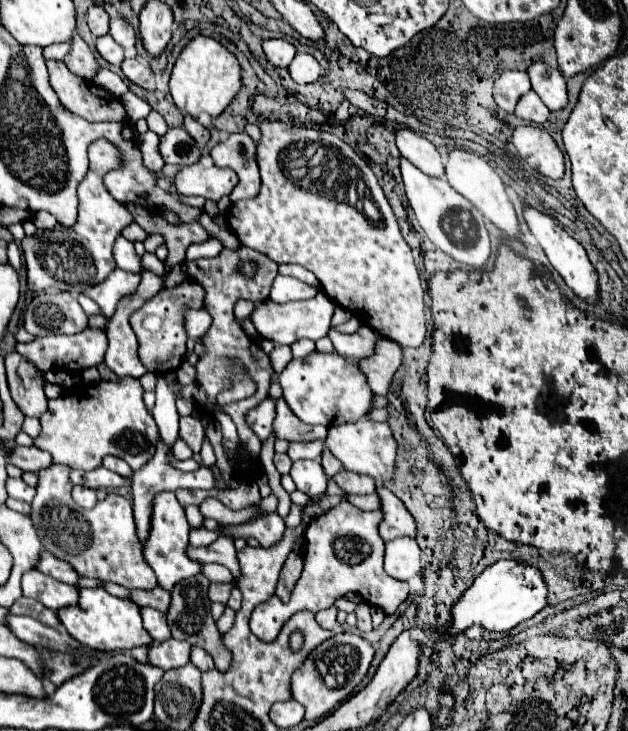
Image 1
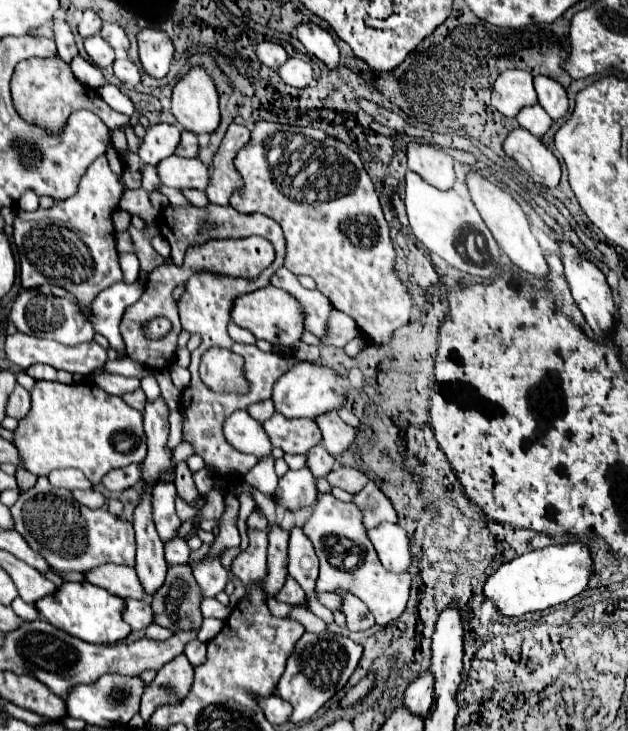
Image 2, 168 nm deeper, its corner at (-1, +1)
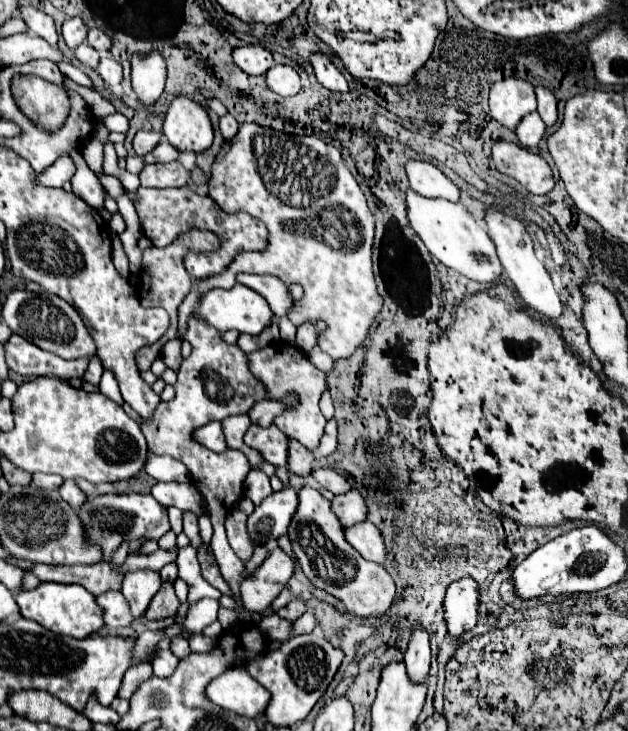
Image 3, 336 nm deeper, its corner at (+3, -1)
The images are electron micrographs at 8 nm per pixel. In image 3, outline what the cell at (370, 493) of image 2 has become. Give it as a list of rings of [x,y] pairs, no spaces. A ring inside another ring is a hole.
[[[352,488],[342,496],[334,496],[330,504],[332,504],[332,512],[336,514],[342,526],[352,526],[366,520],[366,502],[356,488]]]

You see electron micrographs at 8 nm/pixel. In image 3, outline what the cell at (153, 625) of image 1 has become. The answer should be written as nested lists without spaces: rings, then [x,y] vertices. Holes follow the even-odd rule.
[[[104,592],[96,598],[96,602],[100,602],[100,608],[104,610],[104,626],[106,626],[106,622],[112,622],[112,624],[108,624],[108,628],[128,626],[134,620],[128,604],[120,592]]]

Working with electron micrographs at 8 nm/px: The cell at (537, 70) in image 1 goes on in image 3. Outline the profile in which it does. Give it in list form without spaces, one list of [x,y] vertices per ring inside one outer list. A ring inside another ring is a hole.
[[[536,86],[536,98],[538,98],[538,114],[544,120],[546,126],[552,126],[558,120],[556,112],[556,98],[548,88]]]

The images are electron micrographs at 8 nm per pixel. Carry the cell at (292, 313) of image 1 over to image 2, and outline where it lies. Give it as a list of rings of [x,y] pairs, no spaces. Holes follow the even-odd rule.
[[[266,286],[256,292],[240,296],[232,308],[232,320],[238,326],[248,328],[256,338],[268,340],[270,344],[278,344],[278,346],[288,346],[288,348],[292,348],[292,344],[296,344],[302,338],[306,330],[304,318],[306,314],[300,308],[300,302],[296,302],[296,298],[292,298],[286,290],[274,286]]]

